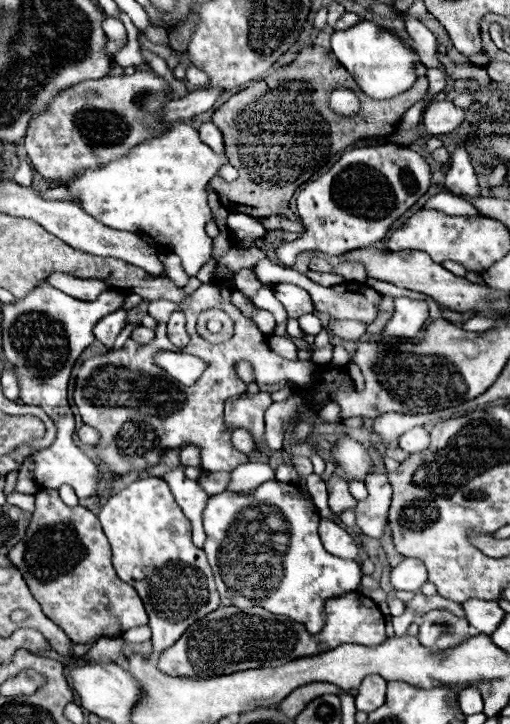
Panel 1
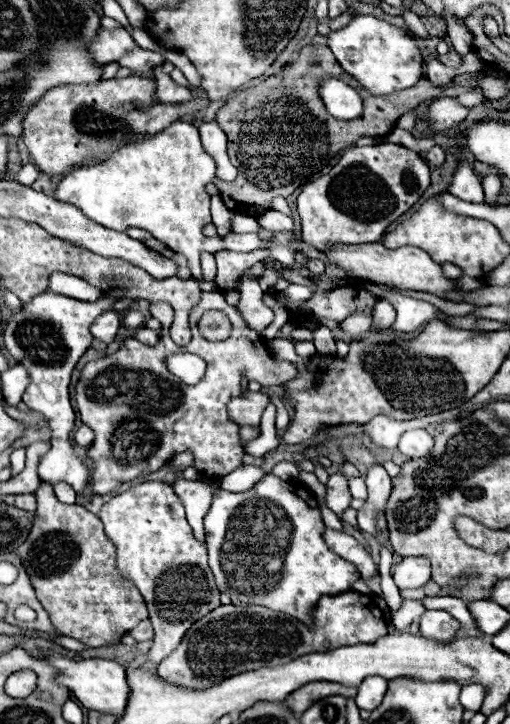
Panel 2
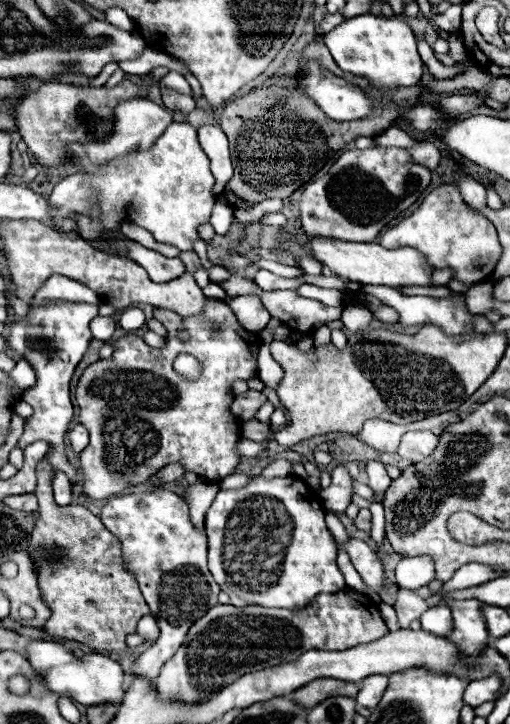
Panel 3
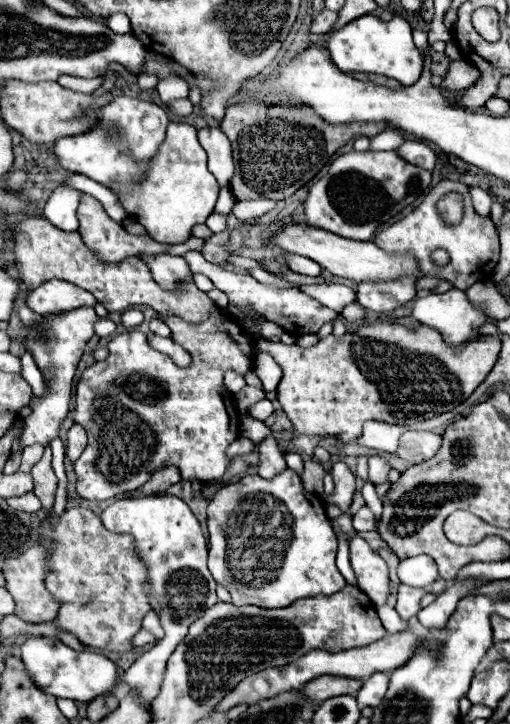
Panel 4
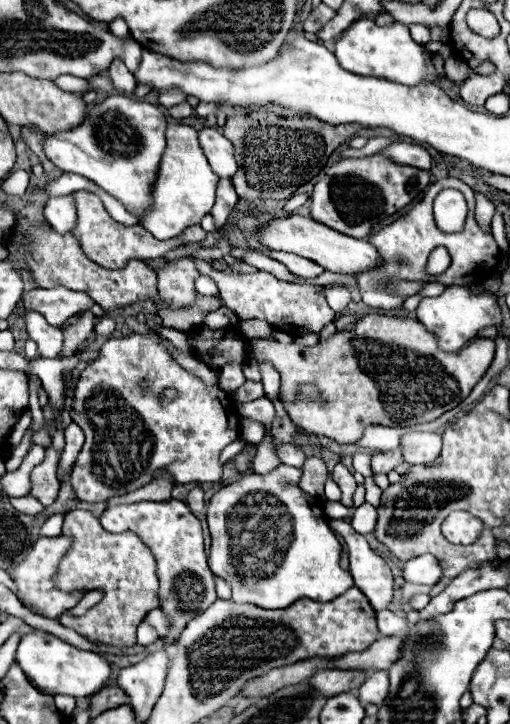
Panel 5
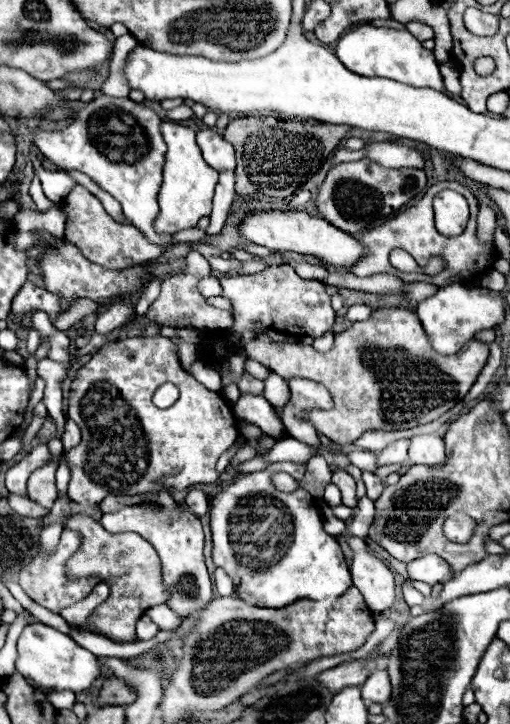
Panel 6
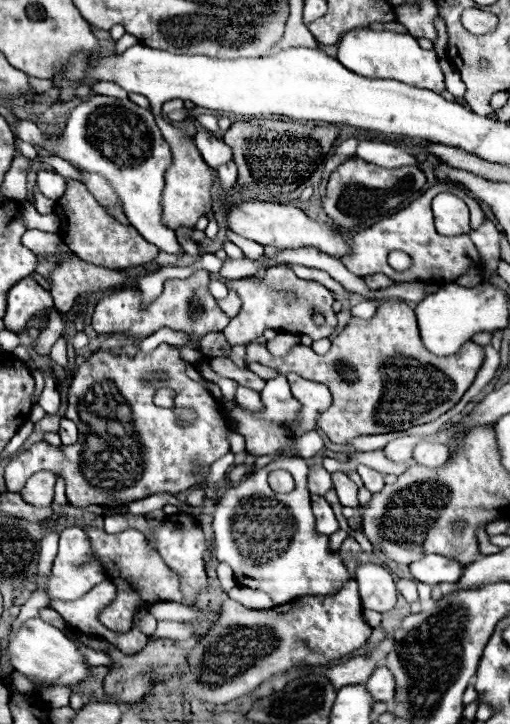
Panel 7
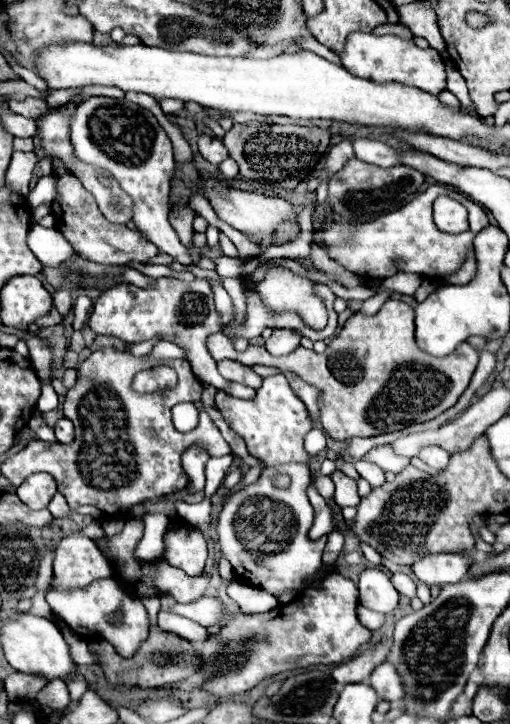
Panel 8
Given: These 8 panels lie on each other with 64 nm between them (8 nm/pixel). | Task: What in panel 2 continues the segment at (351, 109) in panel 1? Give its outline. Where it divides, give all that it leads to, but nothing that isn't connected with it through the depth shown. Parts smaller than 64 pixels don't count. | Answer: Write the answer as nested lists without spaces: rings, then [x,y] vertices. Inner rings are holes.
[[[326,80],[320,86],[320,96],[328,112],[338,120],[354,120],[362,116],[362,98],[342,80]]]

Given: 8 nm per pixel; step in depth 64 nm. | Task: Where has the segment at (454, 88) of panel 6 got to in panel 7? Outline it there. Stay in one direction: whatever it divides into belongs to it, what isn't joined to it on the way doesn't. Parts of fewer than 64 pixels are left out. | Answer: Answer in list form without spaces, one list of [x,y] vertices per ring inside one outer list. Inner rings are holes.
[[[440,60],[440,68],[442,68],[444,78],[446,78],[446,90],[450,94],[454,94],[456,98],[462,98],[464,92],[466,92],[466,86],[462,84],[458,70],[450,64],[450,60]]]

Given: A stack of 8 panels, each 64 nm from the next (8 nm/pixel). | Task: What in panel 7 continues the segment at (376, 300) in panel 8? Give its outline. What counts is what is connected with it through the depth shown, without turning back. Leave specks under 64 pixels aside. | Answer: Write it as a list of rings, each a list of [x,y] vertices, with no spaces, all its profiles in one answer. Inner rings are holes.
[[[363,301],[351,308],[351,315],[361,319],[370,319],[374,316],[378,304],[376,301]]]

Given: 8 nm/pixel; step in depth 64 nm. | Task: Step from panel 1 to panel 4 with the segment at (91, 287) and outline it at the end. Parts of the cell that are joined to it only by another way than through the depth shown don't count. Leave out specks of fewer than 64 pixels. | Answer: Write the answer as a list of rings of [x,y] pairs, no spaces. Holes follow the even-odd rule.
[[[48,280],[46,284],[42,284],[40,288],[32,290],[26,296],[26,304],[38,312],[38,314],[50,314],[50,312],[62,312],[66,308],[78,308],[82,304],[90,304],[94,306],[96,298],[84,290],[78,288],[66,280]]]

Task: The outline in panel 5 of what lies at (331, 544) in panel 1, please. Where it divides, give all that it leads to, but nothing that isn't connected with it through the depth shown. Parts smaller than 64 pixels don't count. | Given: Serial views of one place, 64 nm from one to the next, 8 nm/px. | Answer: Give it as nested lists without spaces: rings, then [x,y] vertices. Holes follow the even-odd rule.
[[[330,520],[330,528],[342,534],[350,552],[350,574],[354,586],[358,586],[370,600],[374,610],[384,610],[392,600],[394,580],[384,558],[372,552],[366,538],[344,520]]]

